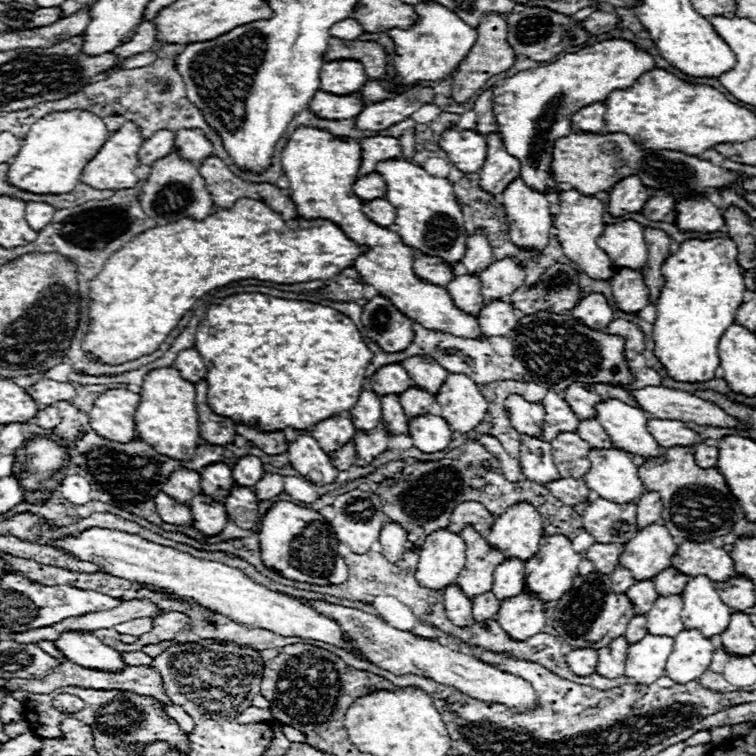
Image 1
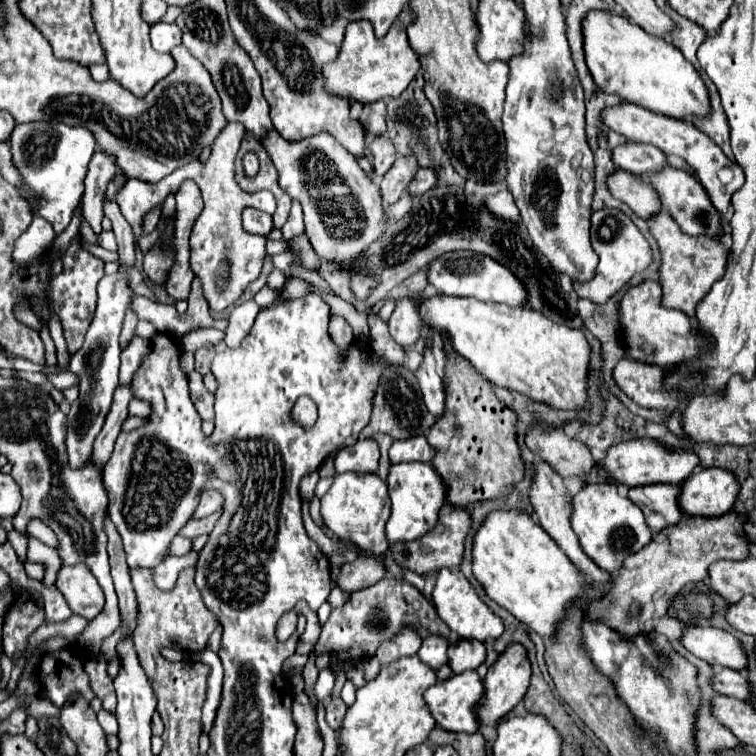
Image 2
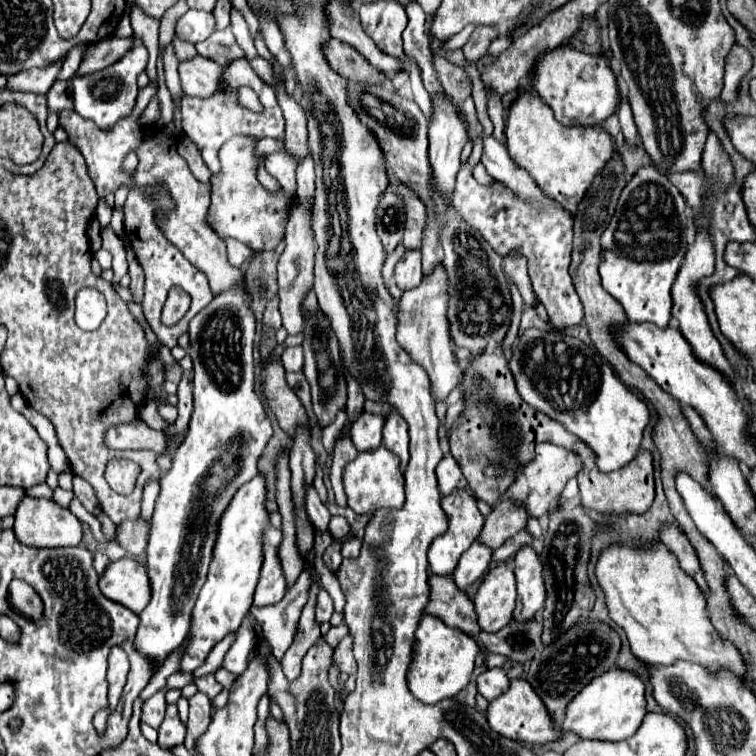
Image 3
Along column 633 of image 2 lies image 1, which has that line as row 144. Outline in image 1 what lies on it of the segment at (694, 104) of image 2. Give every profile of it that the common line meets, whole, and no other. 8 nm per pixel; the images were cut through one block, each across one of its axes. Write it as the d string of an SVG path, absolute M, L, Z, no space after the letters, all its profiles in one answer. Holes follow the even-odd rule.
M70 110L48 114L28 130L20 152L14 156L14 162L6 172L6 180L32 194L68 194L80 182L84 166L96 156L108 136L110 134L102 118L92 112Z

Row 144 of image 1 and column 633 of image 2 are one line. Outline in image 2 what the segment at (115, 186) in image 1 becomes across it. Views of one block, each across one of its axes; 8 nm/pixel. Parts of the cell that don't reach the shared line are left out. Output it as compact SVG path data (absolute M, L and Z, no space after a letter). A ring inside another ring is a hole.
M620 102L618 106L602 110L602 122L608 128L612 128L614 132L626 136L632 142L652 144L652 146L660 148L664 154L682 156L692 166L692 170L696 172L700 184L708 192L708 196L710 196L714 208L718 210L718 214L728 212L732 194L744 182L742 168L736 162L732 162L730 158L726 158L722 154L722 150L718 146L714 146L714 142L710 142L710 138L706 138L706 134L702 134L692 122L676 120L676 118L670 118L670 116L664 116L664 114L654 114L648 108L642 108L642 106L632 104L632 102Z

